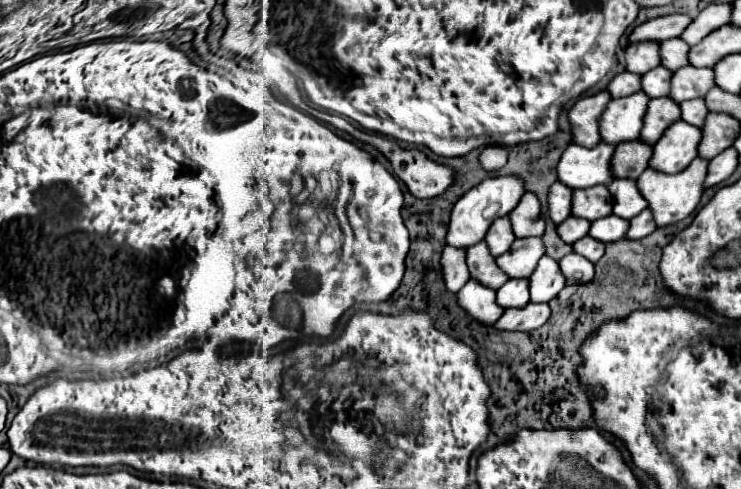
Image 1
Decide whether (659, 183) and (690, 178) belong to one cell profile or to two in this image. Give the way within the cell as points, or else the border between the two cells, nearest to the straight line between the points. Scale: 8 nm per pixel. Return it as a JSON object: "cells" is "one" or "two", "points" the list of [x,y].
{"cells":"one","points":[[675,181]]}

